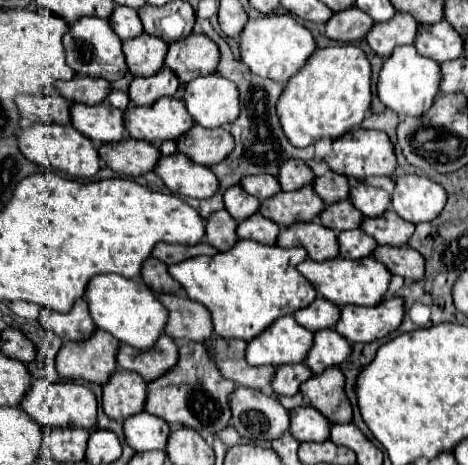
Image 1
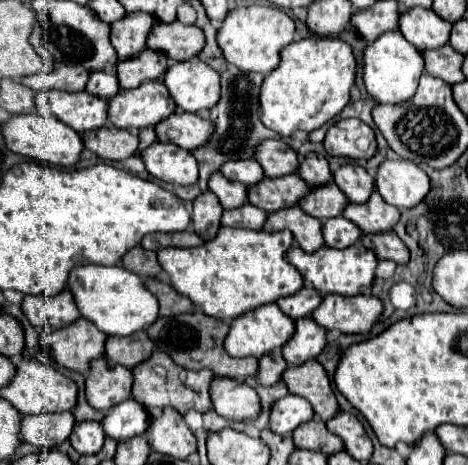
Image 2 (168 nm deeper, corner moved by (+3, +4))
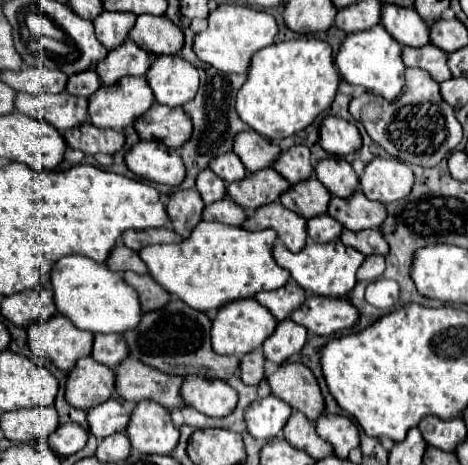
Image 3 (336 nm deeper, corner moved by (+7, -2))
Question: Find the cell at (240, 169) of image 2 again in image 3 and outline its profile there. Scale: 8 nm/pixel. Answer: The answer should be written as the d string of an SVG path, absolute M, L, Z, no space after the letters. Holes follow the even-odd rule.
M233 152L213 158L213 162L209 164L209 168L211 168L217 176L221 176L227 184L239 182L241 178L247 176L247 168L245 168L243 162L239 160L239 156L233 154Z

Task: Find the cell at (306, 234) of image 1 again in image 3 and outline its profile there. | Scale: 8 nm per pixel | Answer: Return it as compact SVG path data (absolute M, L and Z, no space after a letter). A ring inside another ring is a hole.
M279 200L255 210L255 214L247 218L243 228L245 230L273 228L277 232L279 240L291 252L299 252L307 244L307 222L305 222L305 218L301 218L293 210L287 210L285 206L281 206Z

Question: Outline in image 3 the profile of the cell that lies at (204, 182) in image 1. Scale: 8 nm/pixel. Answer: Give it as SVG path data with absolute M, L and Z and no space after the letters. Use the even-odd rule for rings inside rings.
M157 140L137 142L125 154L125 164L133 174L149 182L179 186L185 180L185 164L181 162L181 156Z

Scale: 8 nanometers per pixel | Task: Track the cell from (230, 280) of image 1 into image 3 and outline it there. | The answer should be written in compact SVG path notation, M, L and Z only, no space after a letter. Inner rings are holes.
M201 222L181 244L145 246L139 256L147 264L149 274L169 294L179 296L195 310L213 314L229 302L253 298L259 292L277 290L289 282L289 270L277 266L273 258L275 240L275 230L249 232L221 222Z

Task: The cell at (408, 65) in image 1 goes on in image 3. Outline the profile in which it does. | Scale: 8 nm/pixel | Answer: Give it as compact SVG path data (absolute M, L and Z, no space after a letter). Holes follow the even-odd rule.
M379 24L379 26L373 26L371 30L349 34L337 52L335 64L349 84L361 86L365 92L377 94L391 102L401 94L405 86L405 80L403 80L405 64L401 60L401 50L403 46L397 44L393 36L389 36L389 32L385 32L385 28Z

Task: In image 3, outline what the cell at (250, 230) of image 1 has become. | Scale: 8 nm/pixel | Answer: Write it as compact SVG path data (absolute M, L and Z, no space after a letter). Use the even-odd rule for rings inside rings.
M231 198L213 202L213 204L205 206L205 210L203 210L203 220L207 220L207 222L223 222L223 224L231 224L231 226L243 226L245 218L247 218L247 212L241 206L237 206Z

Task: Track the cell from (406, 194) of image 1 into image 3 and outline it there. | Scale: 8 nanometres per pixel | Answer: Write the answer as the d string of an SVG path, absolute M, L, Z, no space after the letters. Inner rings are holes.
M373 158L361 176L361 188L367 198L389 204L407 198L415 176L407 164L395 158Z

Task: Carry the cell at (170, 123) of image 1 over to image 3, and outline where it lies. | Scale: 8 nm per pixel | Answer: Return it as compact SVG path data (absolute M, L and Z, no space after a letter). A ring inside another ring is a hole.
M125 76L121 82L113 86L101 86L95 94L89 96L89 122L97 128L113 128L113 130L125 130L127 126L133 126L137 118L141 118L151 106L153 106L153 90L141 76Z

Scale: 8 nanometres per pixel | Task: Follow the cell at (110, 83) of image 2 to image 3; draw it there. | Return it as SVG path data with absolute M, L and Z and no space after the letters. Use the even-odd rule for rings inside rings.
M89 70L89 72L83 72L83 74L75 74L69 78L69 84L67 84L67 92L75 94L75 96L85 96L89 98L93 92L97 92L101 86L101 80L99 76Z

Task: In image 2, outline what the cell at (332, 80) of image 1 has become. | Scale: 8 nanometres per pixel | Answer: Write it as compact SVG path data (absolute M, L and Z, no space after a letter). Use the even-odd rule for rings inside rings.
M305 38L299 42L291 42L287 48L279 52L279 64L273 68L259 90L259 110L261 110L261 122L277 132L279 136L287 138L295 130L317 130L327 120L337 116L349 102L349 92L355 82L355 58L351 52L351 46L345 44L339 38Z

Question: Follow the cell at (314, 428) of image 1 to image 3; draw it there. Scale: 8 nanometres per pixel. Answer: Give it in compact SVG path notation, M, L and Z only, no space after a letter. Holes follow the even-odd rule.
M267 396L263 400L255 400L247 408L245 422L249 432L259 442L269 442L285 428L285 422L289 420L291 412L293 408L287 402L281 402L277 396Z

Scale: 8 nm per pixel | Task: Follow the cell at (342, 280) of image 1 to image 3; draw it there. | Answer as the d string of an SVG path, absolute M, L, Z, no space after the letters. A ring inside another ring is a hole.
M275 242L273 246L273 258L275 262L289 270L293 280L309 294L317 294L317 296L347 296L355 284L355 272L359 270L359 266L363 264L365 256L341 242L331 242L331 244L307 244L301 252L293 254L289 252L281 242Z

